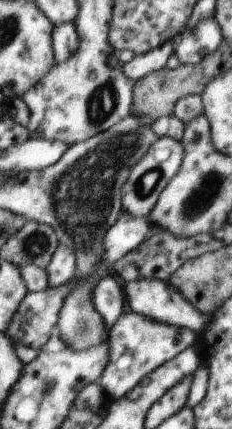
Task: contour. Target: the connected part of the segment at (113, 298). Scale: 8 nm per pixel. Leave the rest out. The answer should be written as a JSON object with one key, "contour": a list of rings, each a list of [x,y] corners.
{"contour":[[[112,274],[104,277],[96,290],[93,290],[93,303],[110,330],[124,312],[124,294],[122,294],[122,288],[112,277]]]}

